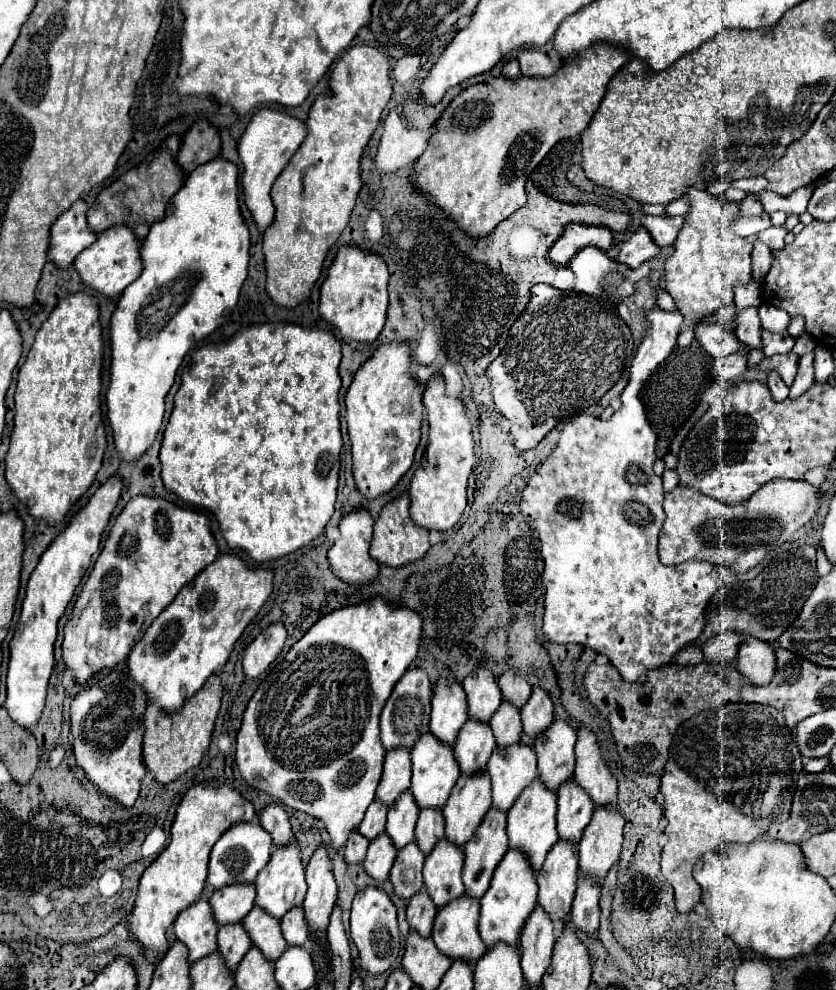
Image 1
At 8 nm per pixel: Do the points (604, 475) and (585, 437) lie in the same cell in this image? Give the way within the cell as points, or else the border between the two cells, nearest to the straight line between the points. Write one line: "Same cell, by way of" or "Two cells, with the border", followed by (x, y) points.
Same cell, by way of (606, 474)

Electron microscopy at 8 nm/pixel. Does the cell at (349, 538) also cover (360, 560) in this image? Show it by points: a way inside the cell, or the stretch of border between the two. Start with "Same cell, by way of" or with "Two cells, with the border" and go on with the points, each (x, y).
Same cell, by way of (356, 550)

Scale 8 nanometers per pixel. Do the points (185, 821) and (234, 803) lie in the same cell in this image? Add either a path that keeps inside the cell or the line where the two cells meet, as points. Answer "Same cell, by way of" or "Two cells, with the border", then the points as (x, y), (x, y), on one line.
Same cell, by way of (191, 821)

